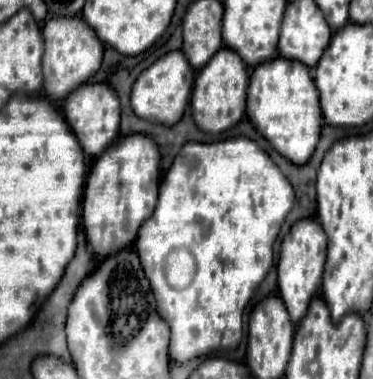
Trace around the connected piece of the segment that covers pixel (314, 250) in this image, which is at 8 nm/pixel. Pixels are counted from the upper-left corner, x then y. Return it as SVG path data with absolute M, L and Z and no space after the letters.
M301 219L291 227L287 237L283 239L279 263L277 263L277 275L279 275L279 295L289 311L289 317L293 325L299 325L301 317L305 317L307 307L311 299L321 289L323 279L323 267L327 259L327 237L319 225L317 219Z

